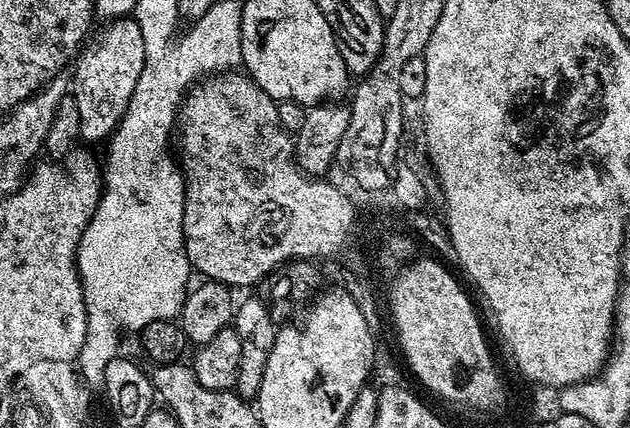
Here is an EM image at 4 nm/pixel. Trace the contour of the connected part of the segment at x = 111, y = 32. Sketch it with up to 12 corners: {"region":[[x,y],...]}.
{"region":[[108,21],[72,65],[82,141],[108,141],[145,65],[143,30]]}

